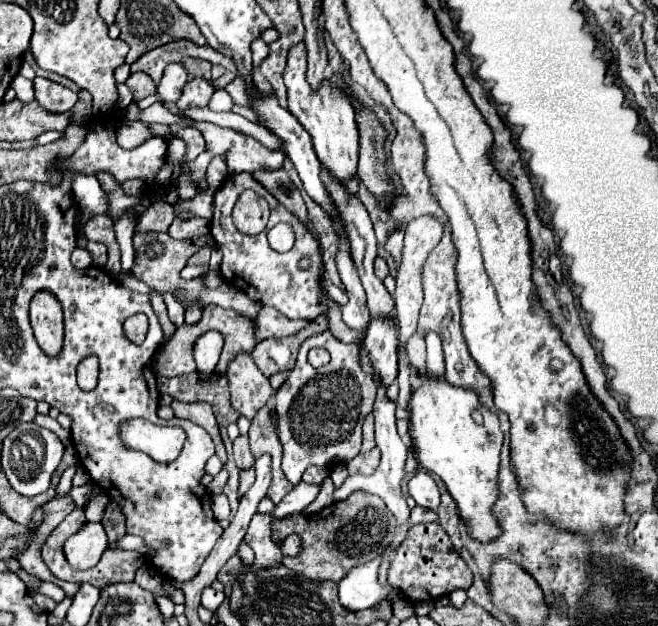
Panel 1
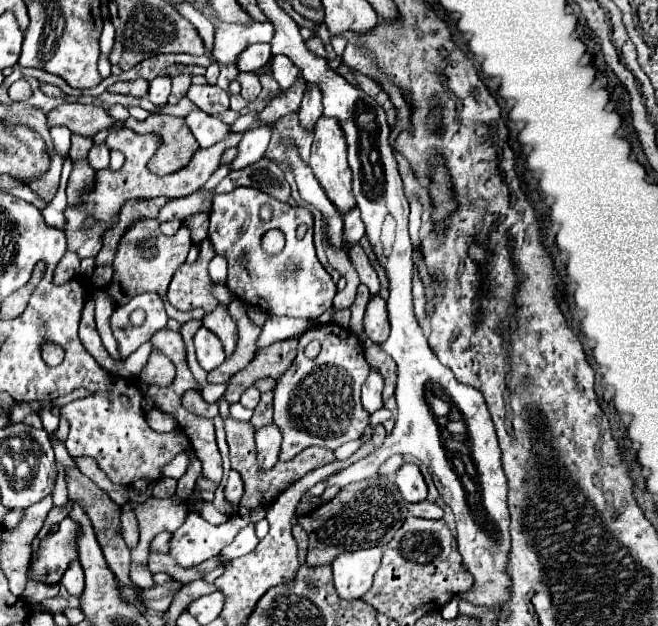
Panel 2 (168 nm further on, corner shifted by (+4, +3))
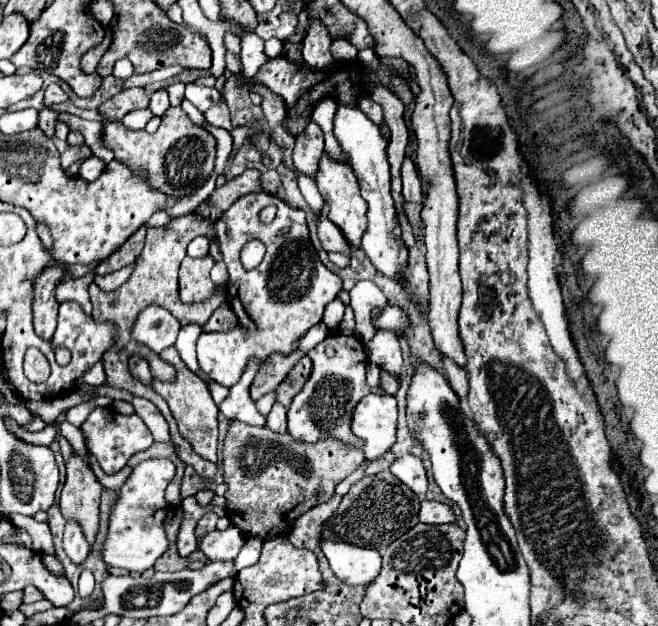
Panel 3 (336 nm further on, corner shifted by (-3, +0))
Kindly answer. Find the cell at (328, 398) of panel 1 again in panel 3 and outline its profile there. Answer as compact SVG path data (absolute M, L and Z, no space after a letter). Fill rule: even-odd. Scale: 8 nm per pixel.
M332 332L326 336L326 340L316 344L308 352L308 356L312 360L312 372L304 388L294 396L288 408L288 434L298 442L308 444L316 444L326 438L336 438L354 450L362 450L366 442L352 432L352 414L356 404L366 394L370 394L370 386L366 382L368 356L364 342L354 334L344 336L342 332ZM326 346L332 346L336 350L332 358L324 354Z

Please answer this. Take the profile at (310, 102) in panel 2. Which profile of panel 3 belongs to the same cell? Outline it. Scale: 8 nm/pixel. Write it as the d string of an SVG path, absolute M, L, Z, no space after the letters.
M308 122L304 132L296 136L296 146L292 150L294 168L308 176L314 176L322 152L324 152L322 128L318 128L316 122Z

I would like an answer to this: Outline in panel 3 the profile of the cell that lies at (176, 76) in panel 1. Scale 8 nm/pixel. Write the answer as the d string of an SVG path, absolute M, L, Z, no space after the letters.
M158 90L158 92L154 92L152 98L150 98L150 110L152 110L156 116L162 116L168 108L170 108L168 92L166 92L166 90Z

